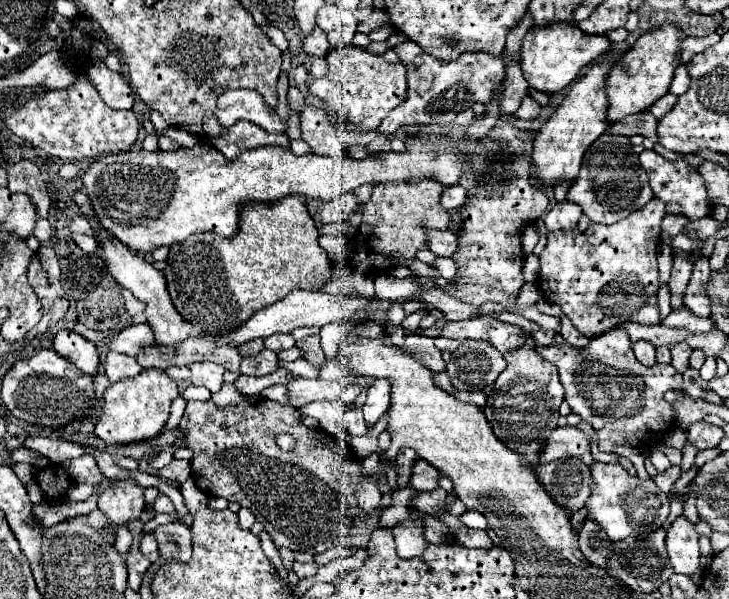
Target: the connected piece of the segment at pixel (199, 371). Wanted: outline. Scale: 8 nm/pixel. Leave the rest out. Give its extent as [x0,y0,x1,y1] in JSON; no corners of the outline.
[190,363,224,393]

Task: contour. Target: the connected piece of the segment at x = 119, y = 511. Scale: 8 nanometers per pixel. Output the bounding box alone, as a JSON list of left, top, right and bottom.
[98,481,142,541]

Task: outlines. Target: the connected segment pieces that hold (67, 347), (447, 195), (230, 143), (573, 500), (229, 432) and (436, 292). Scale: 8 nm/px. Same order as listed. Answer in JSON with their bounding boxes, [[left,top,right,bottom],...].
[[54,329,98,375],[442,185,466,211],[210,121,288,159],[534,459,594,513],[54,399,378,553],[418,289,478,321]]

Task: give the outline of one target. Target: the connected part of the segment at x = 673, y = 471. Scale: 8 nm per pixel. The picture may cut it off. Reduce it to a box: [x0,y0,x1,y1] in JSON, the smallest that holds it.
[654,467,680,493]

